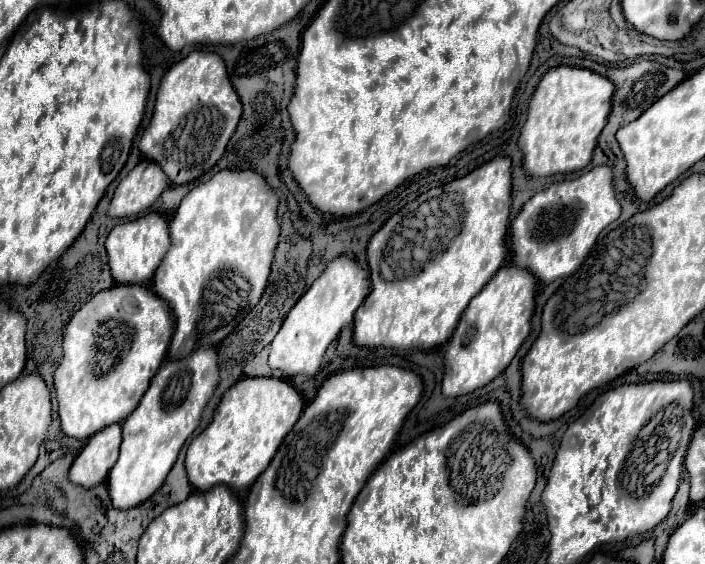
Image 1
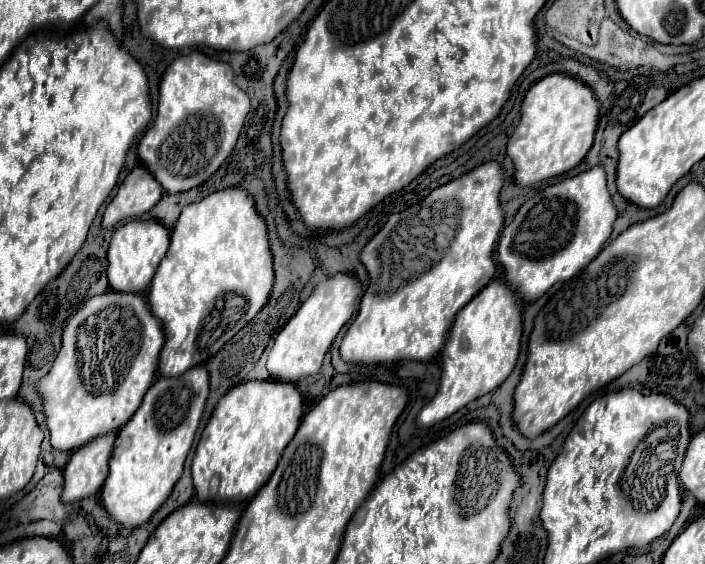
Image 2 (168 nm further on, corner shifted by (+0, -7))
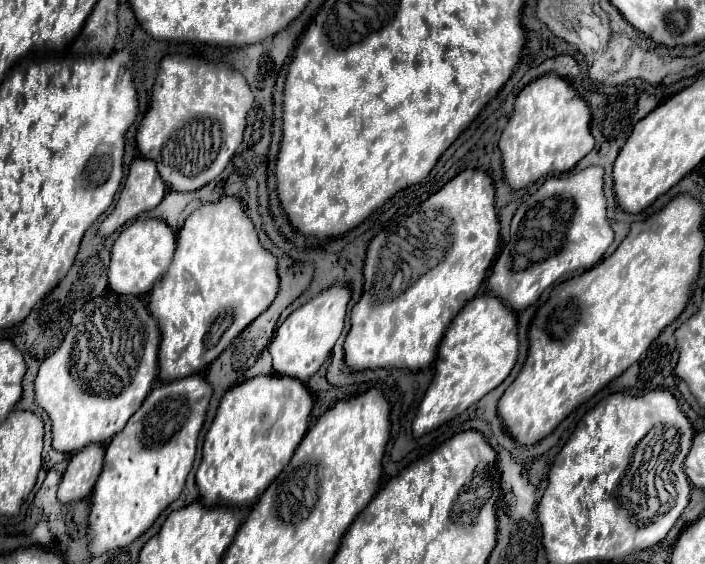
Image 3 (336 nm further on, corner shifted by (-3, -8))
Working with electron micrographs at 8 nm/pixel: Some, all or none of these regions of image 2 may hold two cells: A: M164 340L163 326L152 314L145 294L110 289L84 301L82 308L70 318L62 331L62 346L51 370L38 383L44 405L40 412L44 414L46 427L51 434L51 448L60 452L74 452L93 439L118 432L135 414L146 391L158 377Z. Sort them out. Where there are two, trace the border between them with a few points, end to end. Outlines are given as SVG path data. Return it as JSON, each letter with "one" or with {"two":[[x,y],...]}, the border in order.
{"A":"one"}

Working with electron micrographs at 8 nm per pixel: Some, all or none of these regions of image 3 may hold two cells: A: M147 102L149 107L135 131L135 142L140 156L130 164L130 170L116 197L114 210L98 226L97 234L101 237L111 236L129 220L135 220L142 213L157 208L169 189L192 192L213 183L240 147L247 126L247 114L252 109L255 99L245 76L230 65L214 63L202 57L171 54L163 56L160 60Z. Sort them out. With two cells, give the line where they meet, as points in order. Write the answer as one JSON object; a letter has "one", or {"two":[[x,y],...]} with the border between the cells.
{"A":{"two":[[140,156],[149,157],[155,163],[157,173],[168,189]]}}

